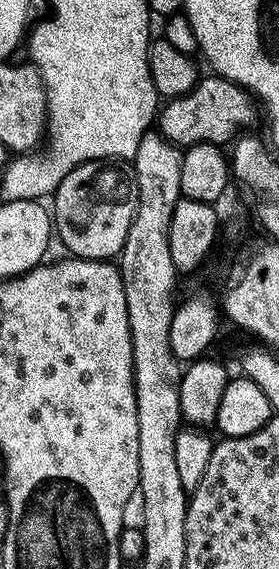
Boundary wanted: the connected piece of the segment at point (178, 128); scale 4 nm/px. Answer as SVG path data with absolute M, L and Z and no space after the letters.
M219 76L211 77L201 77L193 90L185 94L179 94L176 98L163 103L162 109L158 114L158 130L168 141L173 142L175 146L187 148L199 142L228 144L241 132L247 131L244 130L247 126L255 124L256 110L258 114L257 99L249 94L245 87L240 86L237 82L232 82L229 78L221 78Z

